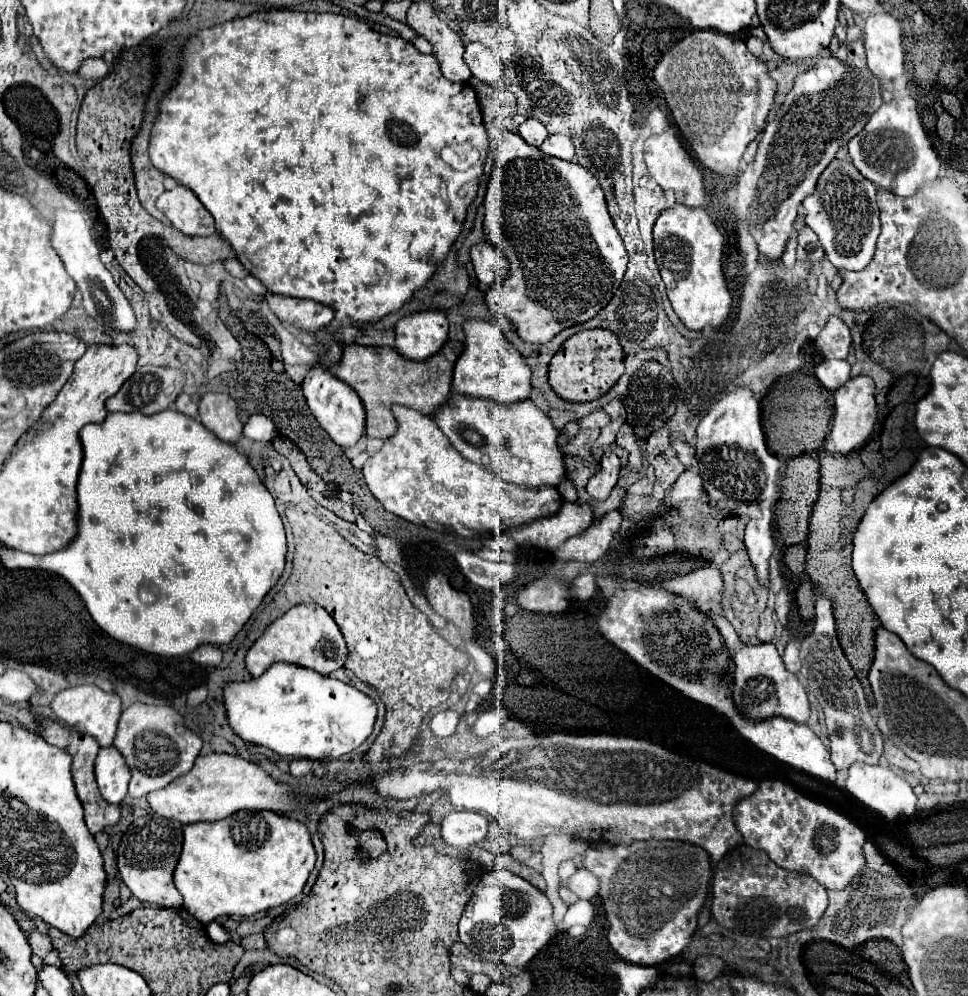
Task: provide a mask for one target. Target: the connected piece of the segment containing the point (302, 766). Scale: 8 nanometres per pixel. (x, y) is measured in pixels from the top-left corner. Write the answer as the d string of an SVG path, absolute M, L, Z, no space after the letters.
M294 760L290 766L290 772L292 772L292 776L306 776L308 772L312 772L312 766L314 766L314 762L310 762L310 760Z

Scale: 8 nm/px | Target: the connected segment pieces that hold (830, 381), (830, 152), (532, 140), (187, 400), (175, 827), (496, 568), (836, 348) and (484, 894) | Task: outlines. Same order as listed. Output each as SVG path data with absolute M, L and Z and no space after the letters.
M824 360L816 366L816 378L822 382L826 390L838 390L846 380L850 380L850 364L848 360Z
M820 58L814 68L800 74L794 80L792 92L786 94L784 104L778 108L772 122L766 124L762 142L758 144L756 160L748 164L744 174L738 180L738 218L742 226L748 230L748 234L754 238L760 258L772 262L780 260L786 252L788 240L794 232L794 220L798 216L798 206L806 196L810 196L816 188L816 180L820 178L822 170L834 160L836 152L848 144L862 128L866 126L868 118L880 108L882 96L880 96L880 84L878 78L870 72L860 74L858 70L846 66L844 62L836 58Z
M528 118L524 124L520 124L518 134L520 134L528 144L532 144L532 146L540 146L540 144L546 140L548 130L546 130L546 126L544 126L540 120L536 120L536 118Z
M182 392L182 394L176 398L174 406L176 406L176 410L180 410L180 412L186 414L186 416L196 416L196 414L198 414L198 406L192 402L192 398L190 398L186 392Z
M150 814L134 820L124 832L118 848L118 872L138 900L160 908L182 908L182 896L172 880L182 852L182 828L184 826L178 820Z
M460 550L454 554L456 558L456 564L460 566L460 570L464 572L464 576L474 584L474 586L480 586L480 588L486 588L486 590L492 590L500 584L506 584L514 578L514 564L504 564L504 562L490 562L490 560L484 560L472 552L466 552L466 550Z
M836 316L828 320L828 324L816 338L816 346L824 358L846 358L850 352L850 344L852 336L848 326Z
M492 870L480 878L458 924L458 940L472 954L506 966L526 966L548 944L554 932L548 896L508 870Z

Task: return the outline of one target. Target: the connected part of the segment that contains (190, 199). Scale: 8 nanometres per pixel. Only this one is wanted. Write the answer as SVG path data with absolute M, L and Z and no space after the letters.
M178 184L174 190L162 192L156 206L168 216L172 226L188 236L210 236L216 234L214 218L202 202L190 192L190 188Z

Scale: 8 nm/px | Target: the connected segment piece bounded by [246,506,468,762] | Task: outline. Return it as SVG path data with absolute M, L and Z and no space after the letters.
M296 506L286 508L286 518L294 532L294 558L292 558L292 574L282 586L282 590L274 596L274 600L264 606L264 610L256 616L254 624L248 630L248 640L260 638L260 634L276 620L280 618L288 608L304 602L314 602L336 620L340 626L340 632L344 634L344 640L348 644L348 660L344 668L352 670L362 682L374 686L386 706L386 722L382 726L382 732L374 740L372 748L366 754L366 760L378 762L388 756L400 756L408 752L418 736L422 718L430 712L430 708L442 704L448 698L450 684L454 676L460 672L460 668L468 666L468 654L458 650L456 646L448 644L440 632L434 628L434 624L428 620L426 614L422 614L408 598L400 576L390 570L378 556L368 556L366 552L358 550L354 544L350 544L340 532L324 524L314 514L306 514Z

